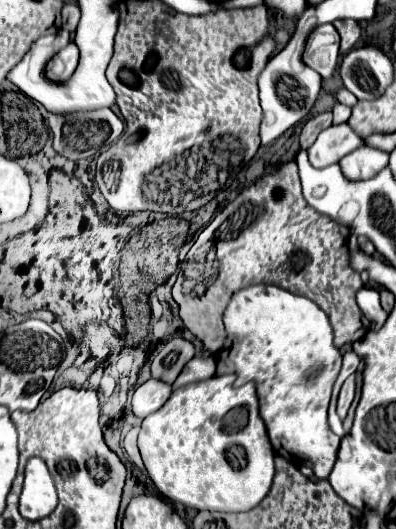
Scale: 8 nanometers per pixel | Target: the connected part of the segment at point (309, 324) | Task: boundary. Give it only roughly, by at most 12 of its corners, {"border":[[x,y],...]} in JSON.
{"border":[[255,284],[223,312],[217,374],[257,384],[279,456],[327,478],[341,368],[327,314]]}

